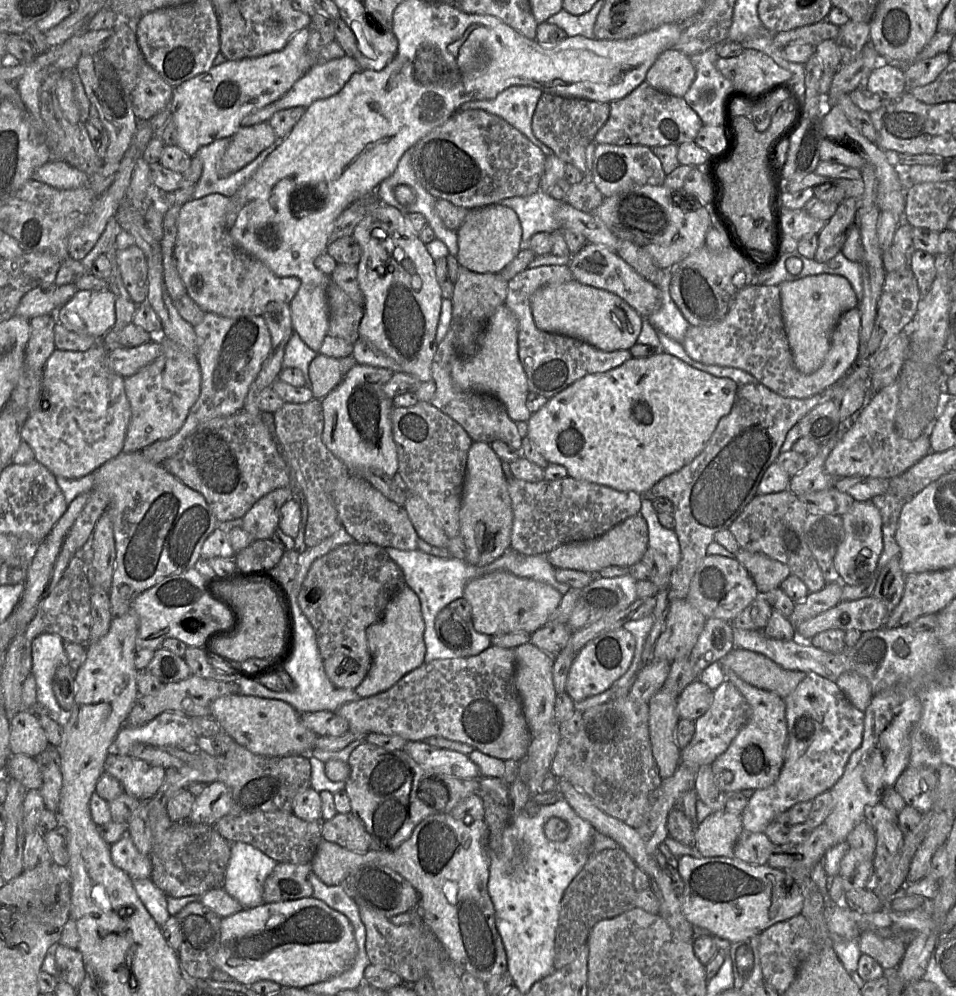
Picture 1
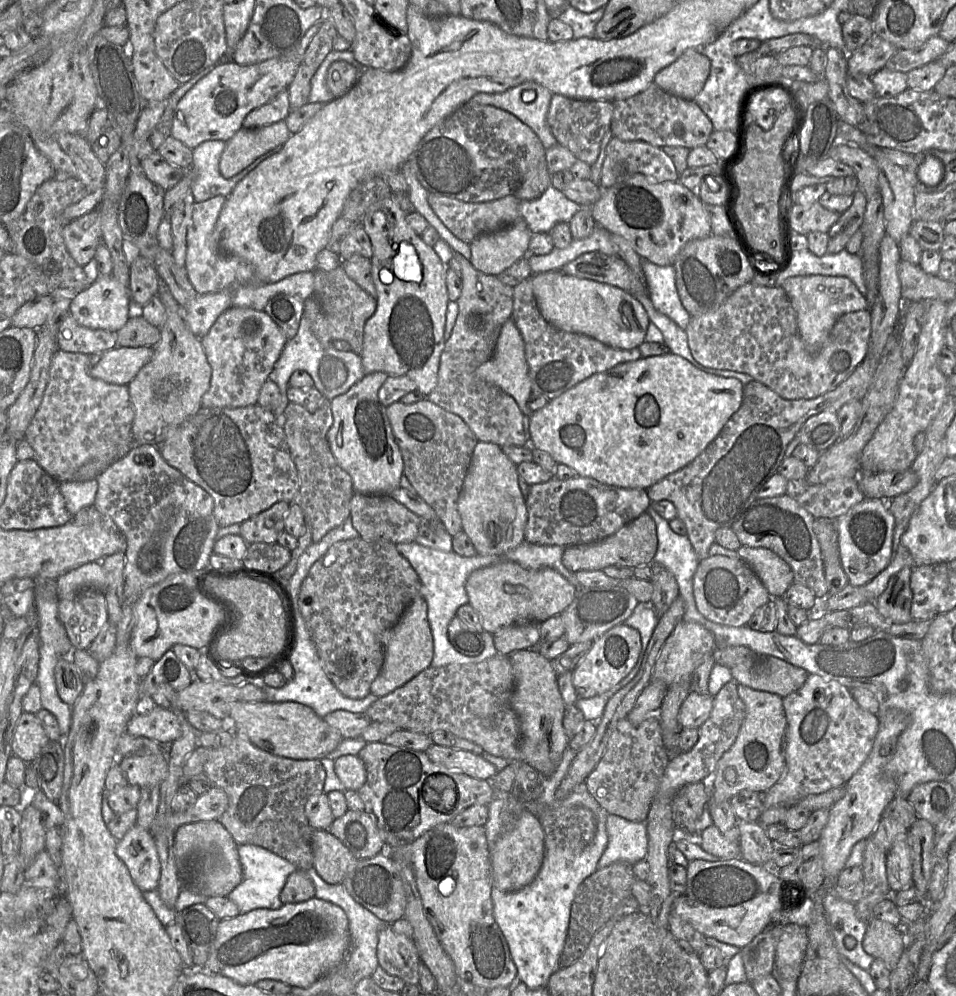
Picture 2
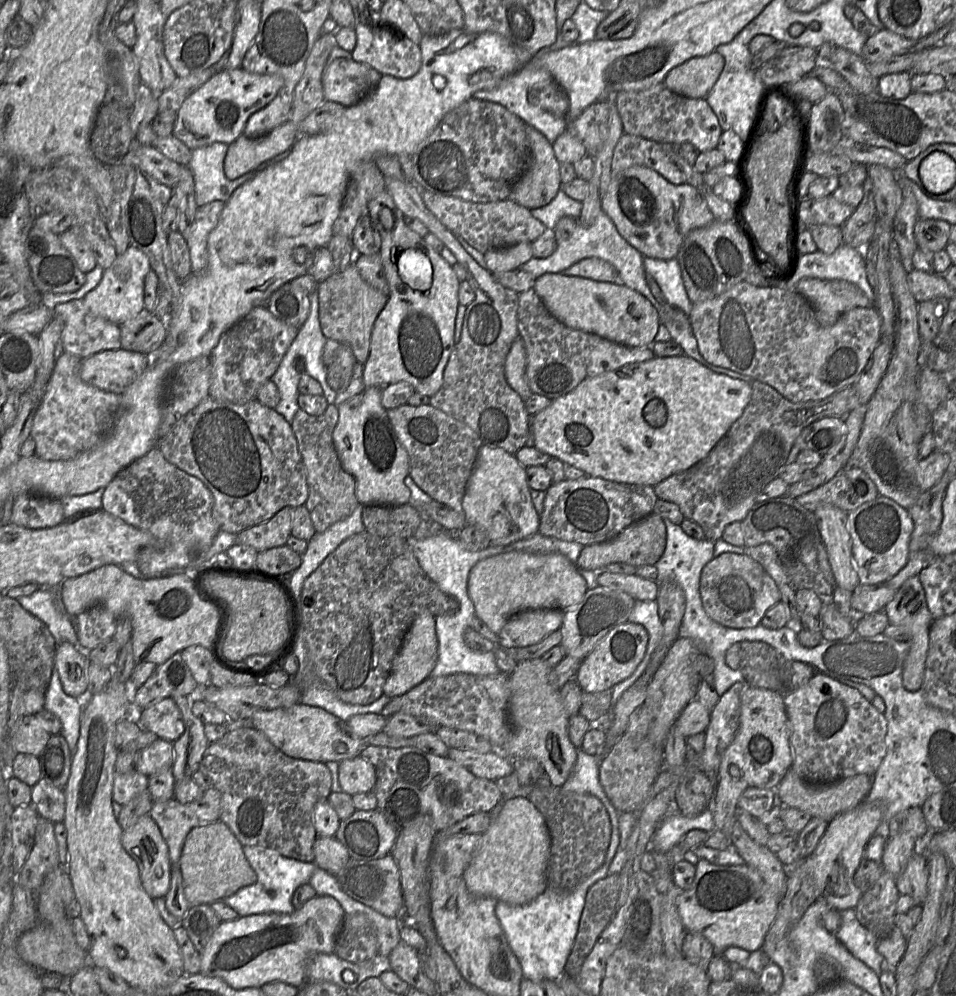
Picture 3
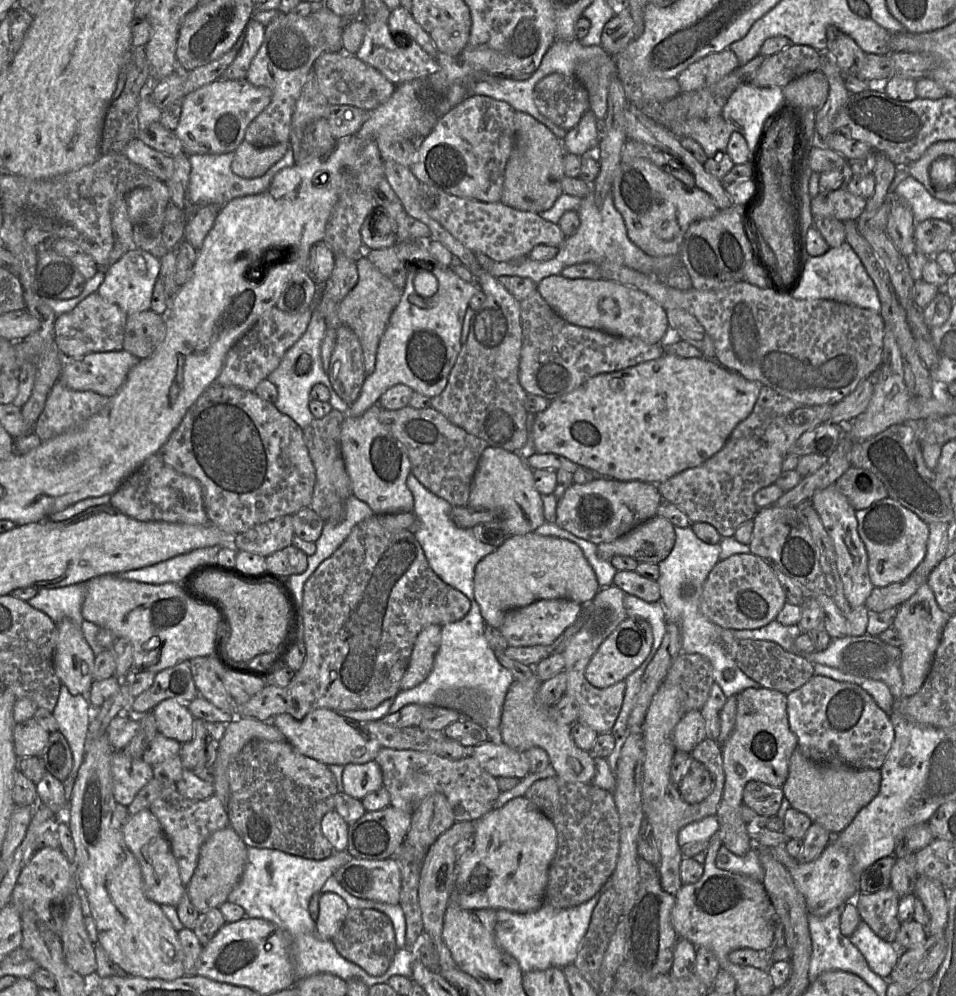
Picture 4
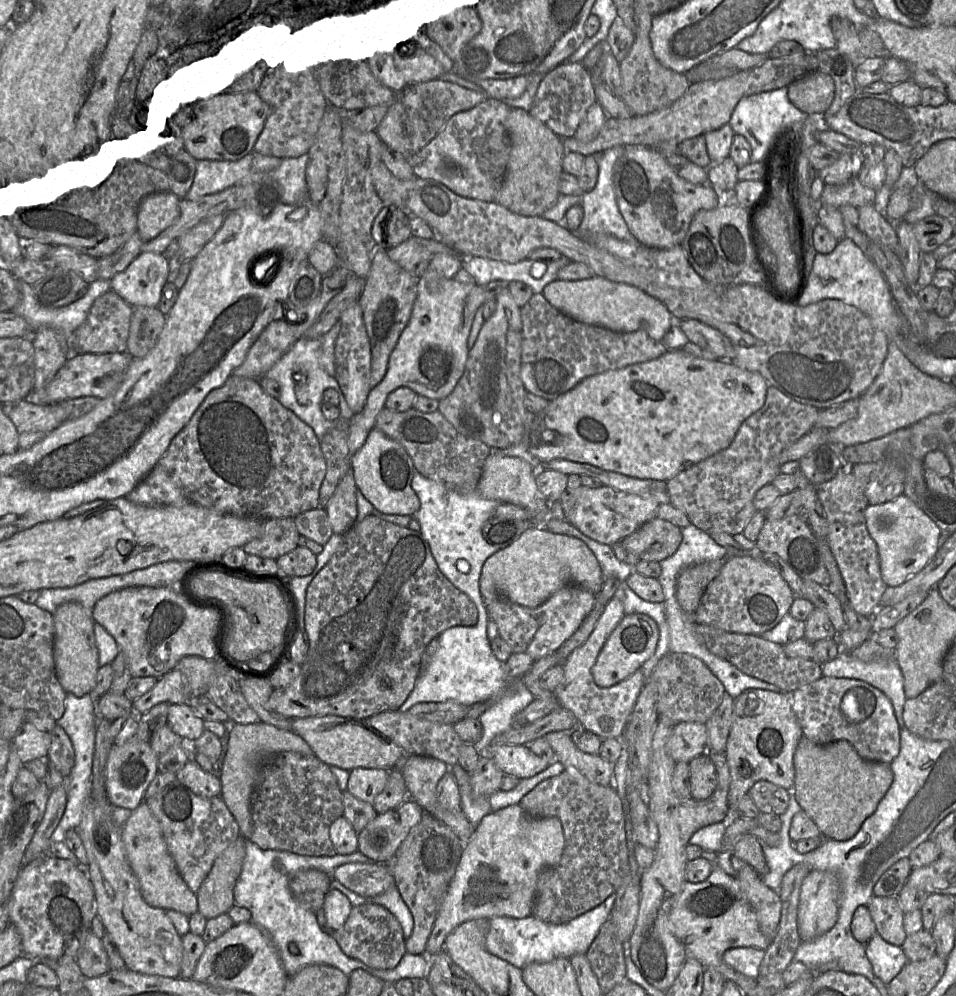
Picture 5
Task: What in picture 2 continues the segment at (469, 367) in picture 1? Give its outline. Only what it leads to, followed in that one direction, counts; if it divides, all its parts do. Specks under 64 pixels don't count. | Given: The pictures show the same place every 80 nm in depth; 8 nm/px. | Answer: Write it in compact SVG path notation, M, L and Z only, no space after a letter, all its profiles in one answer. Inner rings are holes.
M512 318L503 324L492 357L477 368L476 375L486 382L499 386L511 395L525 416L531 416L534 412L528 406L528 400L532 393L532 383L525 356L525 345Z

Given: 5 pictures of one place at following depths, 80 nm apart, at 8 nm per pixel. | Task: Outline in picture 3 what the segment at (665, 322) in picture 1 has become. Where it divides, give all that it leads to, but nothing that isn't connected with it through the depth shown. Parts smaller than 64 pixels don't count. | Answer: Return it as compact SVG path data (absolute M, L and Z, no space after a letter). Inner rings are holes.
M644 257L644 266L660 287L665 300L689 316L693 303L686 292L677 258L662 260Z

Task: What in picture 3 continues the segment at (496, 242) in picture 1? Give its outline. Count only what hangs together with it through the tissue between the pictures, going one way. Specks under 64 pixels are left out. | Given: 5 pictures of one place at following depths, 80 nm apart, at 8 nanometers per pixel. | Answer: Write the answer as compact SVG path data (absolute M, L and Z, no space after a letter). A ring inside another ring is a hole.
M520 242L510 247L490 249L484 254L485 266L491 273L519 269L533 257L532 243Z

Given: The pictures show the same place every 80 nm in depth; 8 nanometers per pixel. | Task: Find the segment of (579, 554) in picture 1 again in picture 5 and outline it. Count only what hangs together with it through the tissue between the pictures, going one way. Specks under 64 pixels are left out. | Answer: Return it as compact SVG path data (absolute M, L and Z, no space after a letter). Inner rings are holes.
M655 517L620 542L640 561L660 562L672 556L681 541L681 528Z

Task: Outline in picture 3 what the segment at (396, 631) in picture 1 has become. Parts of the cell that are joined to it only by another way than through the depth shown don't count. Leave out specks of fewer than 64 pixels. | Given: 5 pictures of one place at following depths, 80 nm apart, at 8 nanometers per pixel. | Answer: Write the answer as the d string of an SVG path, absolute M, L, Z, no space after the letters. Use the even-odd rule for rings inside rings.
M421 612L404 636L401 648L393 659L390 673L383 686L383 694L391 698L401 696L428 678L438 658L435 617Z

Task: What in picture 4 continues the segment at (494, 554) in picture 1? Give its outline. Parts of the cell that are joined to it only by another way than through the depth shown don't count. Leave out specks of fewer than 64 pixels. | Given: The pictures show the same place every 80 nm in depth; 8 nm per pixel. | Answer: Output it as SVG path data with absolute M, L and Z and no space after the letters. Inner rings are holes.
M489 445L484 449L471 483L467 506L475 510L488 510L498 514L499 519L506 524L511 536L534 532L545 522L542 495L534 486L533 469L520 454L502 447Z

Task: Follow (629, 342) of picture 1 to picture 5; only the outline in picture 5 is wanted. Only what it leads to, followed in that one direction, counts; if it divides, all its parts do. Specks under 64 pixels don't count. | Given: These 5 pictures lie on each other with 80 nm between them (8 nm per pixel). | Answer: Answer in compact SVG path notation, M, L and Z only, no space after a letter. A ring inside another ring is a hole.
M598 275L582 280L556 279L547 284L542 293L551 305L577 321L620 332L645 330L654 340L662 340L675 322L658 299L635 286Z

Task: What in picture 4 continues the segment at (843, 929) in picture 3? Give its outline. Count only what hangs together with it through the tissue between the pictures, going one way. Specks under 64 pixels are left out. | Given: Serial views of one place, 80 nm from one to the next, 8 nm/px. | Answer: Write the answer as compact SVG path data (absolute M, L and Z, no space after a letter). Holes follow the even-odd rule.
M862 920L848 938L862 953L872 971L889 980L899 960L900 952L892 944L878 937Z

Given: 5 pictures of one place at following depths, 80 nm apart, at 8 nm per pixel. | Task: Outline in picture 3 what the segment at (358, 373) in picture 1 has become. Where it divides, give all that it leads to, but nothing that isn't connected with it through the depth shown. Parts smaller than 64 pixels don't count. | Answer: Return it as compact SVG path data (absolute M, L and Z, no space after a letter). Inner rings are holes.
M369 387L340 403L333 442L342 468L355 479L355 494L360 504L399 506L410 501L411 492L404 484L404 478L409 474L409 458L393 431L387 410L381 404L381 395L381 387Z

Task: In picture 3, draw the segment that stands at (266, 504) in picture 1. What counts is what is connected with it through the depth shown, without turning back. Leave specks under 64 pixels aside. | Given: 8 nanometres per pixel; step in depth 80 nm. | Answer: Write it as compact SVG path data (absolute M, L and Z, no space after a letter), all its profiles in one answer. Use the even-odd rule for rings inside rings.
M284 507L269 520L241 531L236 544L251 546L258 552L285 545L291 536L293 509Z

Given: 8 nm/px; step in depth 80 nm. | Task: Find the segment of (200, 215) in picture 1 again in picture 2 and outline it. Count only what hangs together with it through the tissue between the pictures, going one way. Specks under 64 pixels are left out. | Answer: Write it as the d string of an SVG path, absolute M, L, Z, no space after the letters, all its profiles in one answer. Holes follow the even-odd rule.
M215 196L193 205L192 220L187 231L187 252L185 269L197 294L232 290L232 306L264 311L274 296L286 294L305 300L315 297L313 272L301 272L275 283L261 283L256 280L253 268L242 259L226 254L216 243L216 224L226 203L224 196Z

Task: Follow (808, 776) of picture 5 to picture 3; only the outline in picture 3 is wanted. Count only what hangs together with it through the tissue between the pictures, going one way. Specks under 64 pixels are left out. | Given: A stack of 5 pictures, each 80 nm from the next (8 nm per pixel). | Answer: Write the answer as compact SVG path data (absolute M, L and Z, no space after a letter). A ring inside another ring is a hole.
M790 768L775 789L784 807L802 810L811 817L822 818L829 823L836 816L854 809L863 802L872 786L873 775L868 774L845 778L829 785L811 785Z

